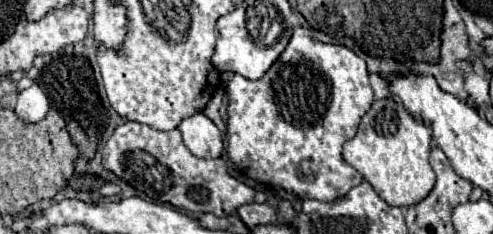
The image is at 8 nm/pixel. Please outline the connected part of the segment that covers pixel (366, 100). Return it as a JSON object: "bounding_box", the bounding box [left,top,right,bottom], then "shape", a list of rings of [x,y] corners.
{"bounding_box":[225,26,373,202],"shape":[[[299,26],[281,58],[263,74],[263,78],[253,82],[235,74],[235,78],[225,86],[225,92],[229,98],[227,154],[229,160],[249,178],[273,188],[283,188],[301,200],[311,198],[321,202],[333,202],[345,196],[353,186],[361,184],[363,176],[341,156],[343,144],[357,134],[361,116],[373,104],[365,60],[361,60],[353,50],[337,44],[323,44],[315,40],[307,28]]]}

